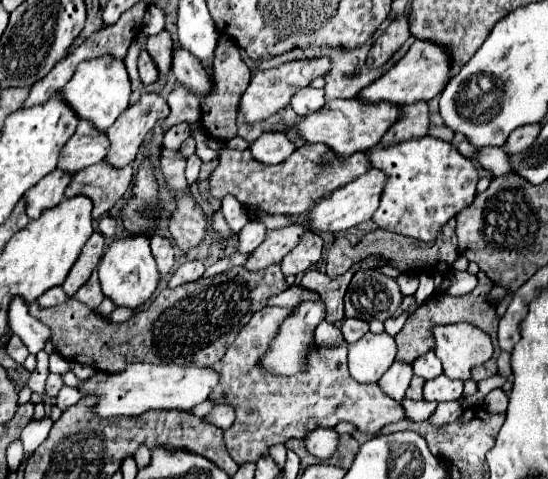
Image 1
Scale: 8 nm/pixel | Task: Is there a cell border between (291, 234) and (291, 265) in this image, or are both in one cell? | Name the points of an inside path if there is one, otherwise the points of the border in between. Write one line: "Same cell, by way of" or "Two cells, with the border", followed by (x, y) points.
Two cells, with the border (281, 262), (300, 243), (308, 228)

